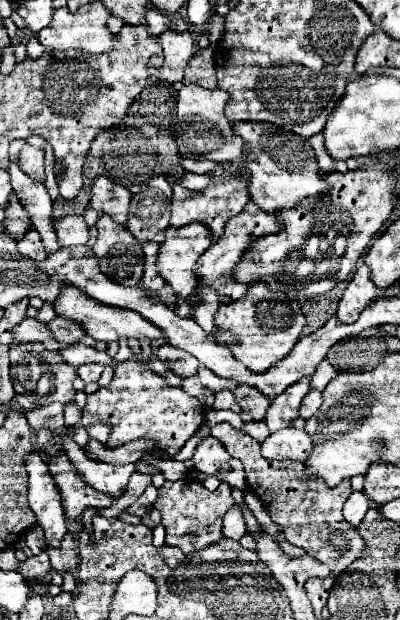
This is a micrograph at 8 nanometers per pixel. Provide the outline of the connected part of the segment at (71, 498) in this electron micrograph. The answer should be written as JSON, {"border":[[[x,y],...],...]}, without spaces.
{"border":[[[62,451],[60,457],[50,457],[48,469],[54,477],[54,483],[62,495],[62,505],[68,517],[76,519],[86,507],[110,507],[114,499],[110,495],[104,495],[90,487],[88,483],[82,483],[80,475],[74,471],[74,465]]]}

